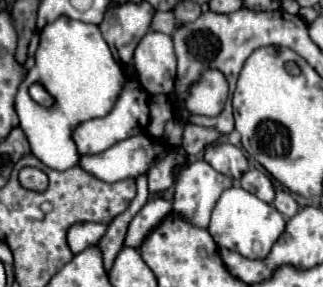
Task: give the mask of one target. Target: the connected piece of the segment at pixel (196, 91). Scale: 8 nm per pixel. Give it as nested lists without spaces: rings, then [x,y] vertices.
[[[210,70],[190,88],[190,96],[184,106],[192,114],[218,116],[224,108],[226,96],[228,96],[226,78],[218,70]]]

